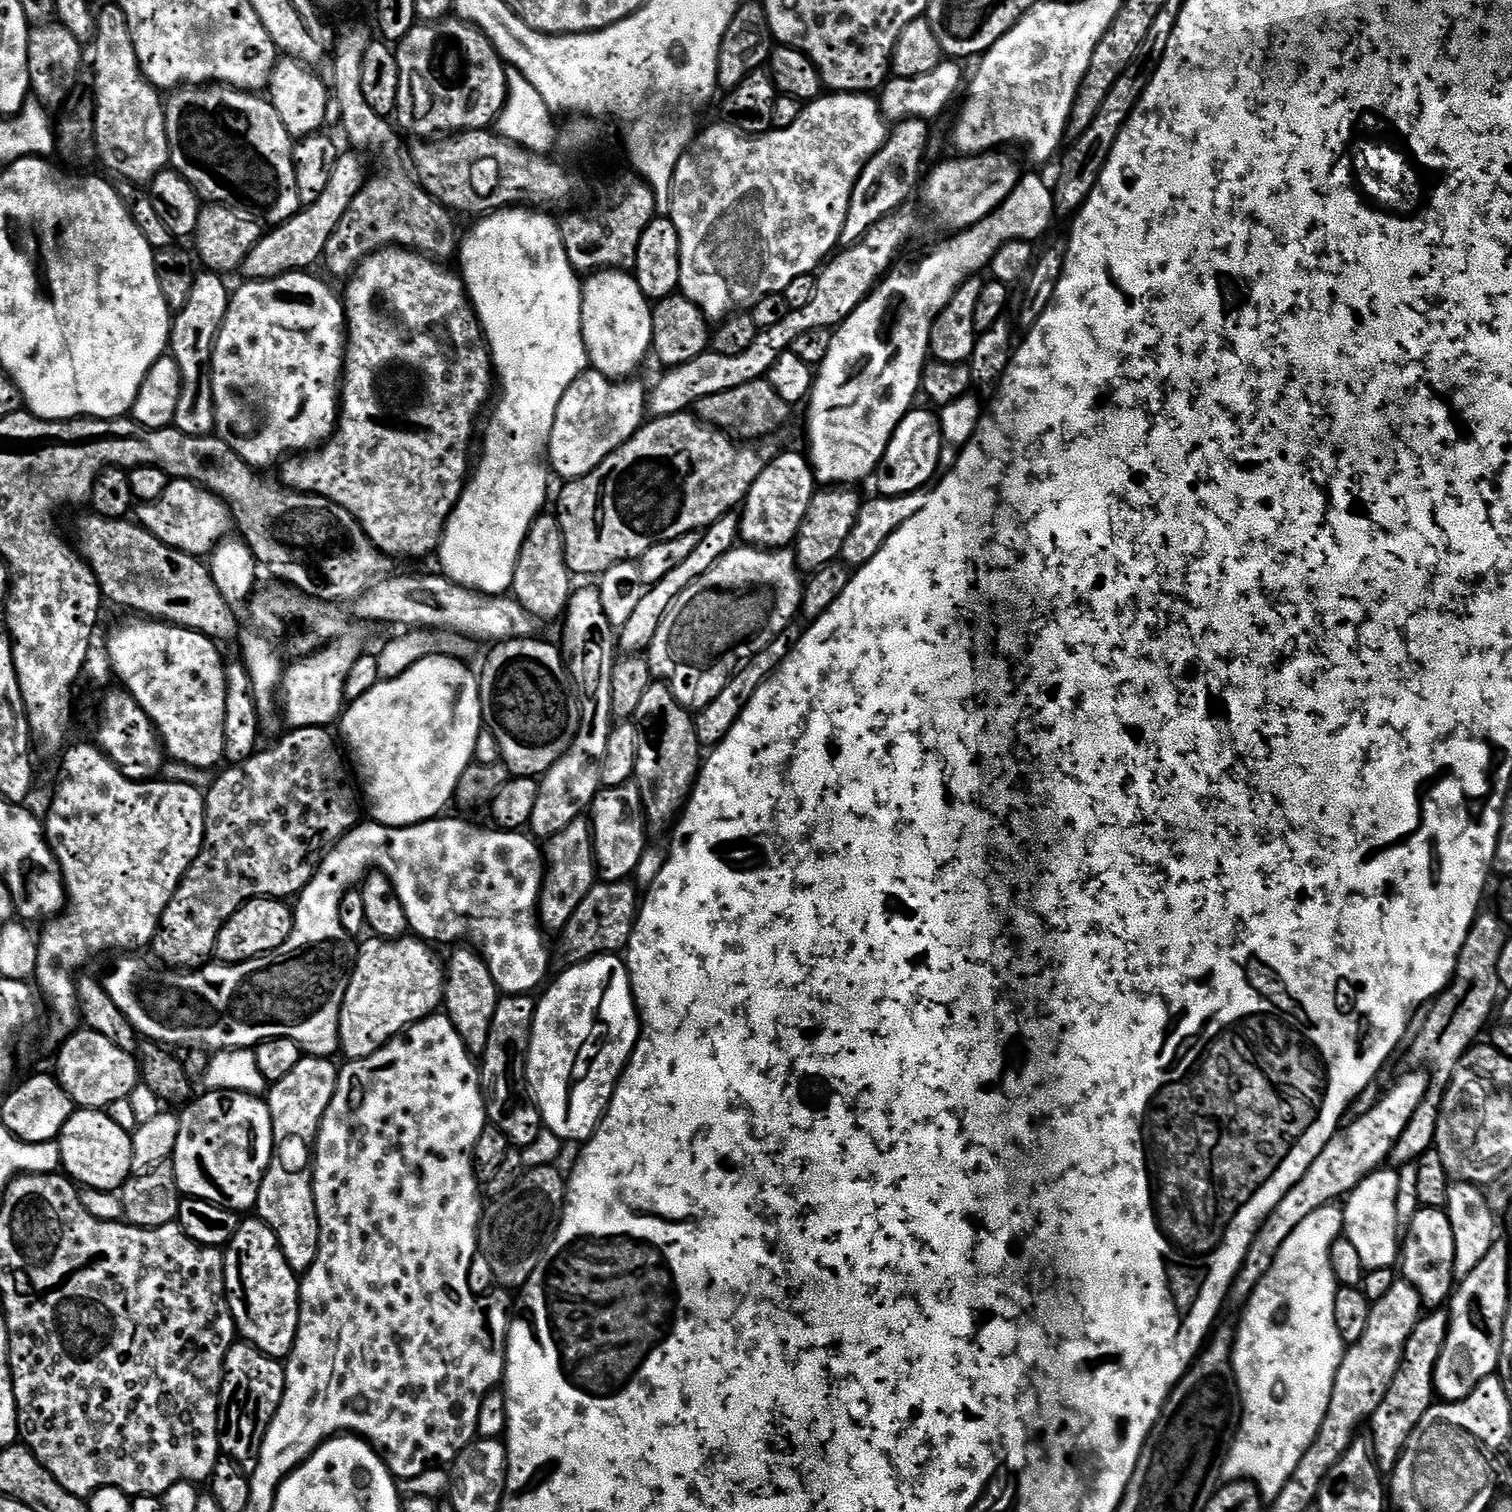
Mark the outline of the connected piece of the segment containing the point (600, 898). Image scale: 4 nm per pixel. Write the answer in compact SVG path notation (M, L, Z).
M627 879L614 881L612 884L596 882L563 928L564 945L560 948L560 956L565 960L563 963L571 966L584 960L592 960L595 956L623 953L632 936L637 915L638 888L635 883Z

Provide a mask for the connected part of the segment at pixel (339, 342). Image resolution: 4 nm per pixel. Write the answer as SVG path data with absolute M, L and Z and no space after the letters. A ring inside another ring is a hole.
M308 270L287 272L285 276L275 276L272 280L250 280L241 283L241 288L231 293L219 336L216 337L210 363L210 389L215 404L215 420L224 420L224 428L228 428L228 412L232 412L232 408L228 408L224 400L228 400L228 392L239 397L240 412L251 416L254 428L251 432L247 432L245 440L238 439L240 444L231 445L241 460L256 470L270 467L275 460L283 461L289 454L304 454L323 445L332 439L338 427L338 417L342 411L342 377L346 371L346 309L343 299L337 293L335 296L318 277L311 276L312 274Z

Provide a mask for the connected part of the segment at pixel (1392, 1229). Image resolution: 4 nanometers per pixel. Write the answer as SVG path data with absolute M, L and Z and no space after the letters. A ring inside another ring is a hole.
M1399 1171L1369 1173L1346 1196L1342 1204L1344 1213L1343 1235L1348 1238L1355 1250L1361 1266L1368 1272L1392 1268L1402 1256L1402 1231L1398 1226Z

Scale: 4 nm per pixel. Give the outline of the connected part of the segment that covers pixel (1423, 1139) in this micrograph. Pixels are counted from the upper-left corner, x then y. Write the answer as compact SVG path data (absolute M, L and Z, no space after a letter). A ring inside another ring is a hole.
M1481 911L1472 923L1472 929L1468 931L1468 937L1456 963L1456 973L1452 976L1452 983L1427 1009L1428 1017L1425 1018L1424 1025L1421 1026L1408 1056L1416 1063L1413 1065L1417 1069L1427 1070L1430 1073L1430 1087L1423 1102L1410 1118L1405 1132L1398 1137L1392 1148L1390 1160L1391 1163L1396 1163L1393 1165L1403 1166L1419 1161L1420 1157L1433 1147L1444 1090L1452 1080L1458 1062L1463 1060L1469 1048L1477 1043L1476 1035L1483 1030L1492 1007L1495 1009L1501 999L1502 987L1498 974L1498 962L1509 937L1509 929L1495 911Z

